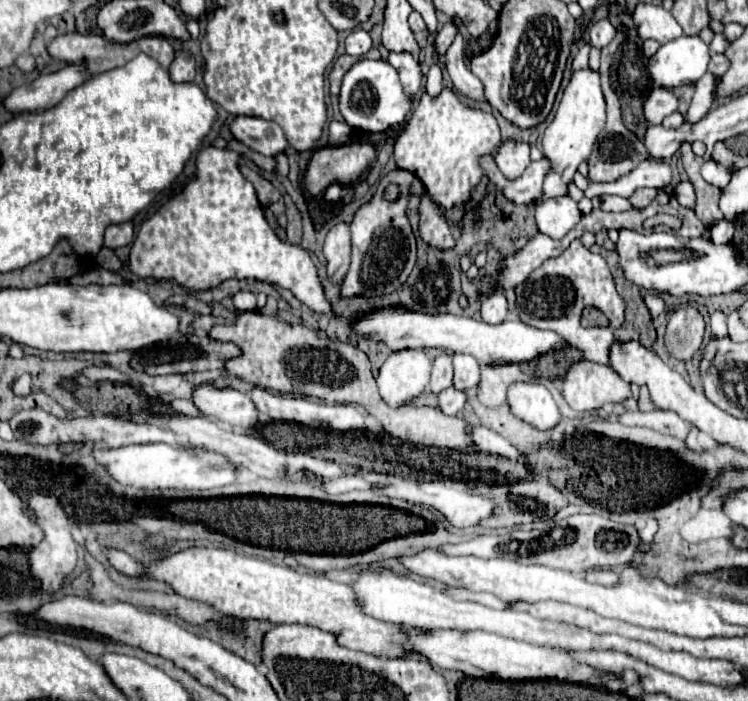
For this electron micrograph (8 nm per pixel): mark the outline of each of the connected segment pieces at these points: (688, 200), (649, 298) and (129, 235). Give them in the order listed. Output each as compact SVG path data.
M689 180L679 182L675 186L675 196L681 206L687 206L687 208L695 206L695 192L693 192L693 184L689 184Z
M647 294L645 304L647 304L647 308L649 308L653 318L659 318L663 314L663 310L665 310L665 304L663 304L661 296L655 296L655 294Z
M113 224L105 230L105 246L111 250L117 250L121 246L129 246L133 242L133 224Z

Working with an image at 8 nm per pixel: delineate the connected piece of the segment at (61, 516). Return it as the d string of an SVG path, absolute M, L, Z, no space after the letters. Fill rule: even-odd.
M33 492L29 496L29 506L33 508L33 512L37 516L37 524L43 528L43 534L45 534L43 542L29 552L31 572L41 582L43 592L57 592L63 586L65 576L71 574L75 564L77 564L77 544L75 544L75 540L73 540L73 536L69 532L67 512L61 506L59 498L43 494L43 492Z

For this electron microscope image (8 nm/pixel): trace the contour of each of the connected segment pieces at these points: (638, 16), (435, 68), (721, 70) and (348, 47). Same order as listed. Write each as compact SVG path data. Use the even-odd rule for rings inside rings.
M639 4L633 12L633 22L643 40L653 38L659 44L667 44L683 34L671 12L657 4Z
M431 64L427 70L427 82L425 88L431 96L437 96L443 90L443 76L441 76L441 66L439 64Z
M717 54L717 56L711 58L707 70L709 70L713 76L723 76L723 74L727 72L727 68L729 68L729 60L727 60L723 54Z
M353 30L347 34L347 38L345 38L345 52L347 54L363 56L369 52L369 48L371 48L371 36L365 30Z

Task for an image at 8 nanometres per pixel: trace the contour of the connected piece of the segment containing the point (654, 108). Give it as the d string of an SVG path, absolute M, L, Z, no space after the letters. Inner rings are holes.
M651 88L645 104L643 114L649 124L661 124L661 120L677 110L677 98L671 90L665 88Z

